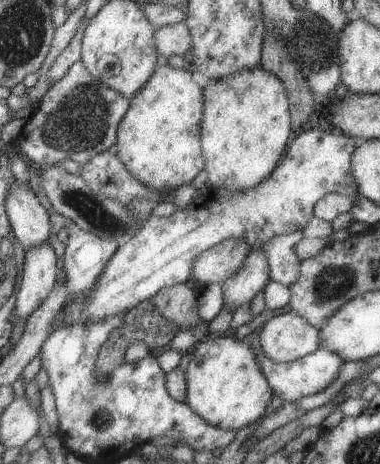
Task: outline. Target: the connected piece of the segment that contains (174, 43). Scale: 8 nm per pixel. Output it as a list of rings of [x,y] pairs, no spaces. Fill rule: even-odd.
[[[182,21],[153,29],[153,45],[157,55],[167,59],[170,55],[185,55],[191,49],[191,37]]]

